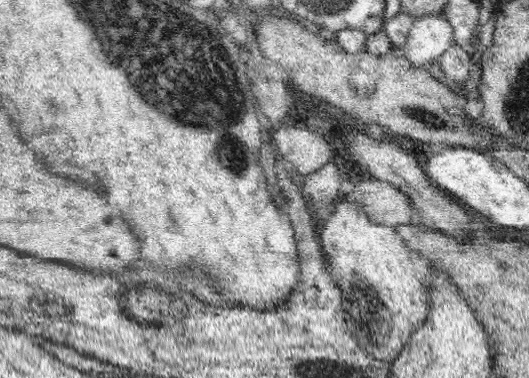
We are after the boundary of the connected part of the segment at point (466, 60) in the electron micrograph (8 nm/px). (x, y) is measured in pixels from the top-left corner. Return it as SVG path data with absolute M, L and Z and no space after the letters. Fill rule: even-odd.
M456 44L449 46L440 58L440 67L449 86L454 86L454 90L459 94L468 96L469 91L463 84L469 80L469 71L472 69L469 52Z

